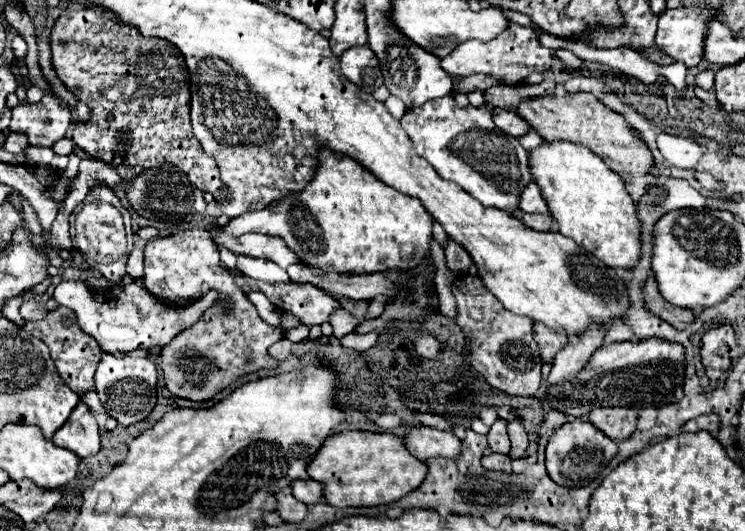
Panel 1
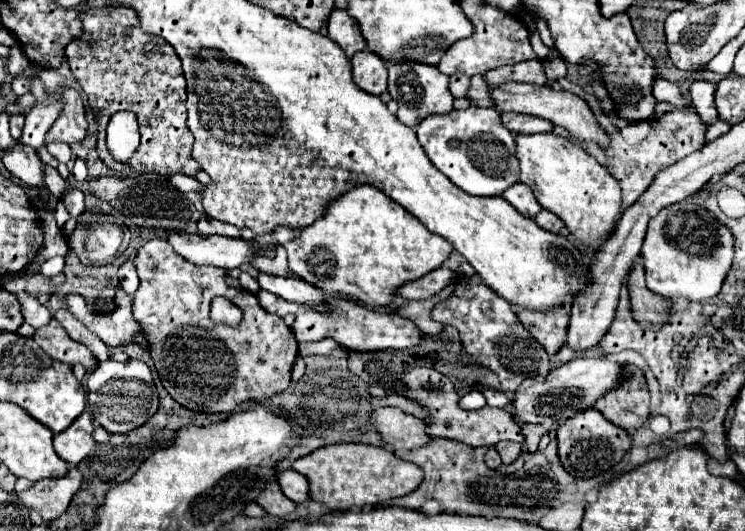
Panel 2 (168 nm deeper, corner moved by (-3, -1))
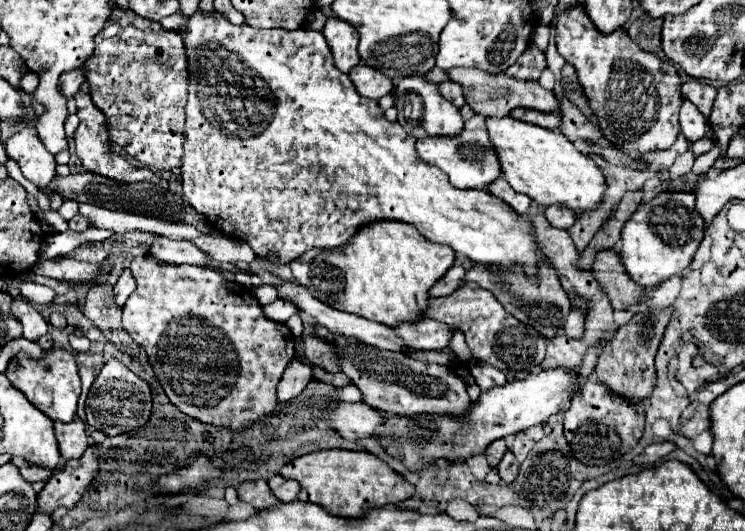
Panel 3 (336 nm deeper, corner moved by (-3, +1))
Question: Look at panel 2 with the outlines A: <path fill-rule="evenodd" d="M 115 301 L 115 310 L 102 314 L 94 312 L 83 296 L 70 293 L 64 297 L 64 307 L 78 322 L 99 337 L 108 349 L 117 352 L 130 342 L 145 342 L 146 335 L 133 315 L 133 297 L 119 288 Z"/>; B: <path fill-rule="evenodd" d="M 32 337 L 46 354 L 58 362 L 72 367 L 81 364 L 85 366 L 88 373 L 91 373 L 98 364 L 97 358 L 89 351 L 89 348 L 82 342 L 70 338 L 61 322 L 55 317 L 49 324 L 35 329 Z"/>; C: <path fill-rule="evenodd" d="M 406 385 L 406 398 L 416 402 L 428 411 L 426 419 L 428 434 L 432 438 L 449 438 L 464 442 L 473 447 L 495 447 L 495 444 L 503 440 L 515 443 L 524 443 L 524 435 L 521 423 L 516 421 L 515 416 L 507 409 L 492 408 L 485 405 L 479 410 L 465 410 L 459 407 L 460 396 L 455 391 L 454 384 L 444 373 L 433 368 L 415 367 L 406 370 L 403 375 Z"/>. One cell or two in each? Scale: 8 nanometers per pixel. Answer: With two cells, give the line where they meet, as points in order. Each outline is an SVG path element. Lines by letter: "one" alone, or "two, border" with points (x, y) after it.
A: one
B: one
C: one

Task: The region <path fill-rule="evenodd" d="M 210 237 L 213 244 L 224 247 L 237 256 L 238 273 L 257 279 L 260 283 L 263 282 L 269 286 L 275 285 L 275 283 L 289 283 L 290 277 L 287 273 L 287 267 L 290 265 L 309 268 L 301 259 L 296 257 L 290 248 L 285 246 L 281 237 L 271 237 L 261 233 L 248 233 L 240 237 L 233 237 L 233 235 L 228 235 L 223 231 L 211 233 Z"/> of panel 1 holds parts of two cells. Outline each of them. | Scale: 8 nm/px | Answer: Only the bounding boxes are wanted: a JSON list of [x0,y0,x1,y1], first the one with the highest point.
[[210,231,307,270],[237,256,289,286]]

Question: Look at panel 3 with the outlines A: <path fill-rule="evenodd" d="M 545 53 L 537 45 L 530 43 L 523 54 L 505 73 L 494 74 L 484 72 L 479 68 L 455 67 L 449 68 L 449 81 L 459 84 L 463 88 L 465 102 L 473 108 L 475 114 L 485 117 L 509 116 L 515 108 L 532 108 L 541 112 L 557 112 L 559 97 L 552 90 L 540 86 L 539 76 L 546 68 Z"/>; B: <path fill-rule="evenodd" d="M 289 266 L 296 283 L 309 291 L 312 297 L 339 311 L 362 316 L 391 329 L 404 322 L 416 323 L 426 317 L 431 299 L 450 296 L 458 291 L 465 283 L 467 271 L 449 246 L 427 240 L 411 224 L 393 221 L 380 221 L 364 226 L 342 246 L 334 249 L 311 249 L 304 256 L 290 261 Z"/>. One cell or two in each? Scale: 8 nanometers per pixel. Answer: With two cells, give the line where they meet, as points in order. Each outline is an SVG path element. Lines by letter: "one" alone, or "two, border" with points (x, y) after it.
A: two, border (504, 73), (517, 79), (536, 81)
B: two, border (457, 260), (429, 290), (433, 297)

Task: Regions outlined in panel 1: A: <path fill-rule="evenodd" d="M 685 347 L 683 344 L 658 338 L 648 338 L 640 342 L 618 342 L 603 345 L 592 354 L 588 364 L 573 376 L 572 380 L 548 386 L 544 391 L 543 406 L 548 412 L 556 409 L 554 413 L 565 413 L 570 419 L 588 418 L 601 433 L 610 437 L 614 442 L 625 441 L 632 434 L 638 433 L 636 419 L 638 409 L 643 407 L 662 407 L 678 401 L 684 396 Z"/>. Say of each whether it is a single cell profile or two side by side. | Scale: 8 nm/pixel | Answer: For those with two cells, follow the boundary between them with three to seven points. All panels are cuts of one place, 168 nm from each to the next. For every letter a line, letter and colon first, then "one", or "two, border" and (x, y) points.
A: two, border (637, 409), (630, 406), (600, 406), (595, 407), (586, 417)

